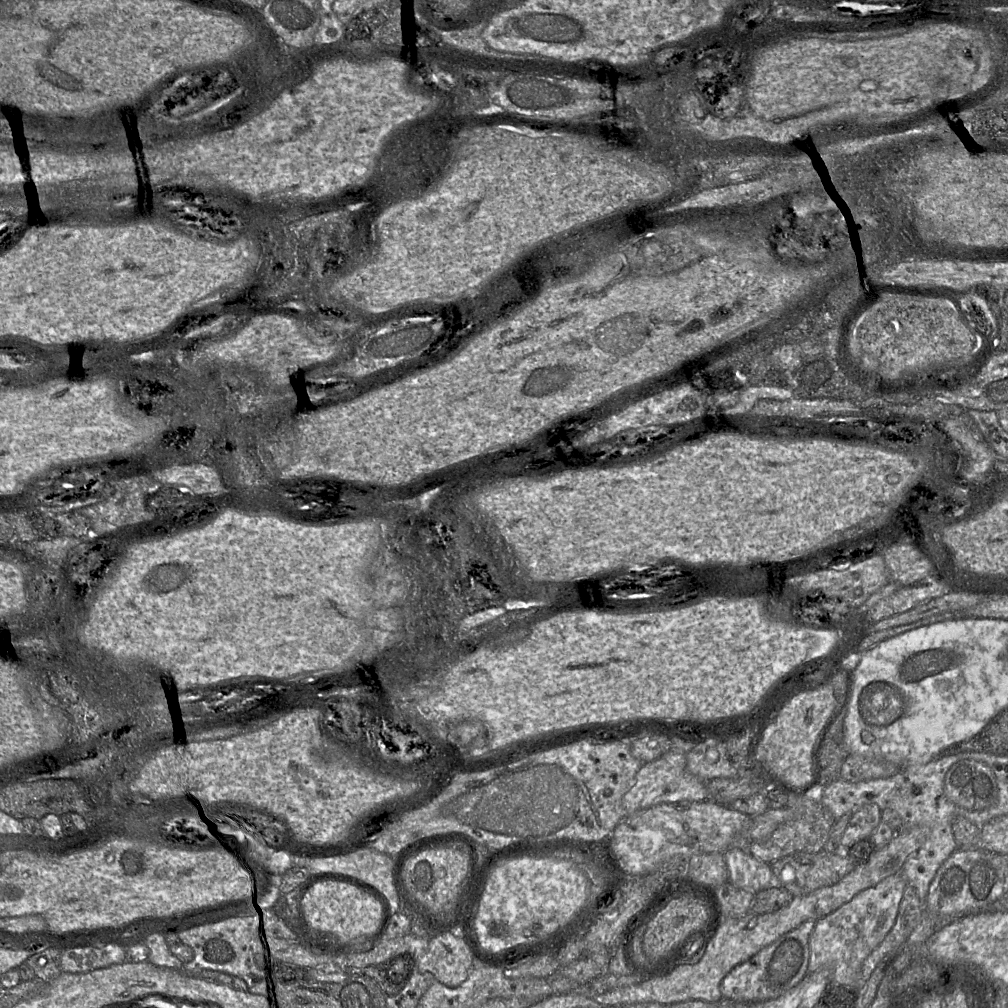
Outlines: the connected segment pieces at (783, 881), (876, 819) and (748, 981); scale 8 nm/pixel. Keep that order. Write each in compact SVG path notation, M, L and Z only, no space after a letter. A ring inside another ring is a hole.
M824 850L817 853L794 853L770 865L779 884L792 896L806 895L831 886L855 867L849 855L837 855Z
M866 804L855 810L849 818L841 837L845 847L852 847L856 842L869 839L882 821L882 809L875 804Z
M805 921L734 967L721 983L722 999L740 1003L761 1002L777 998L798 985L807 974L810 957L809 937L814 926L815 921Z

